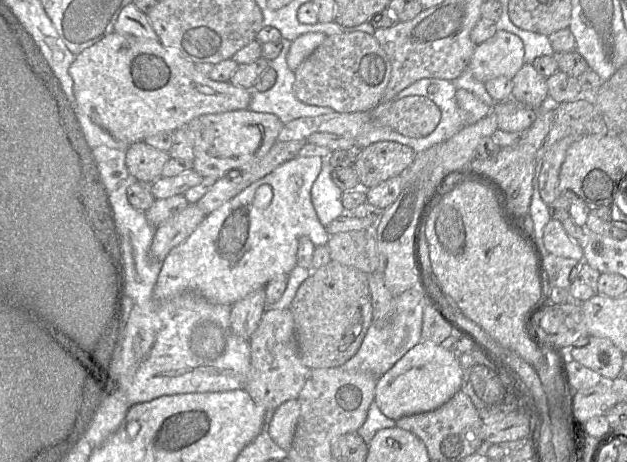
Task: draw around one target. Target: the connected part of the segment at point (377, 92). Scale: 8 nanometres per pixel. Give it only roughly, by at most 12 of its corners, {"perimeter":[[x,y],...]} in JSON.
{"perimeter":[[372,35],[327,36],[294,71],[301,102],[371,111],[391,64]]}

